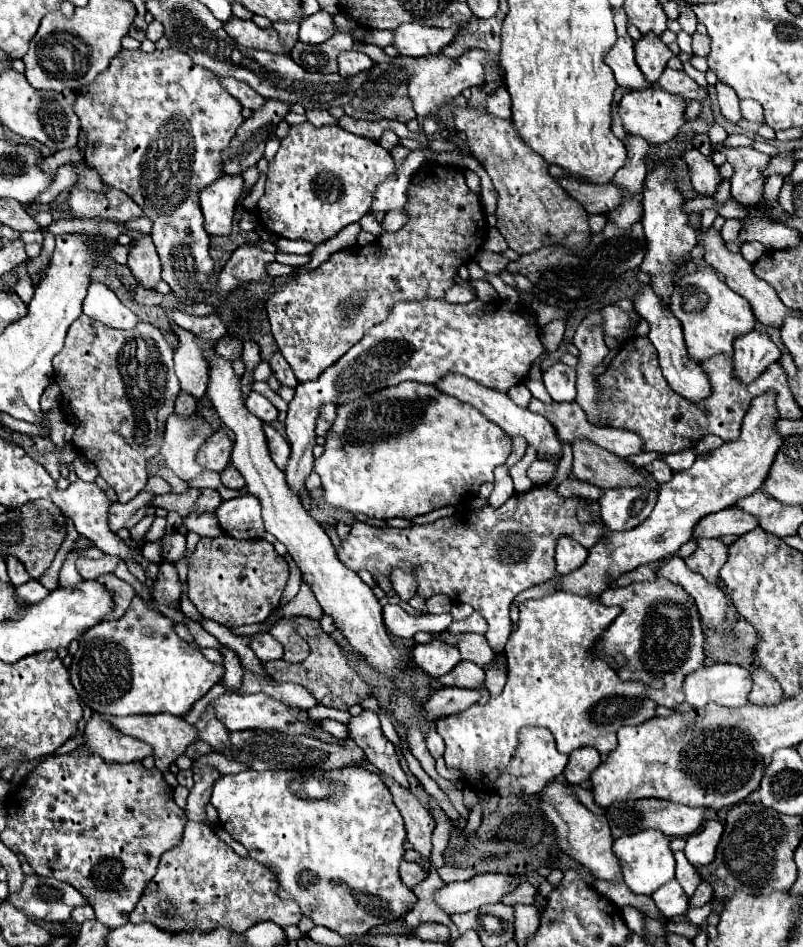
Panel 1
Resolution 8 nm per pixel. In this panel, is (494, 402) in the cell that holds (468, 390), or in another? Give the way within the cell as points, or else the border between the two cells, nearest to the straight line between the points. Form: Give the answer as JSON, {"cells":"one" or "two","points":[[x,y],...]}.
{"cells":"one","points":[[488,400]]}

